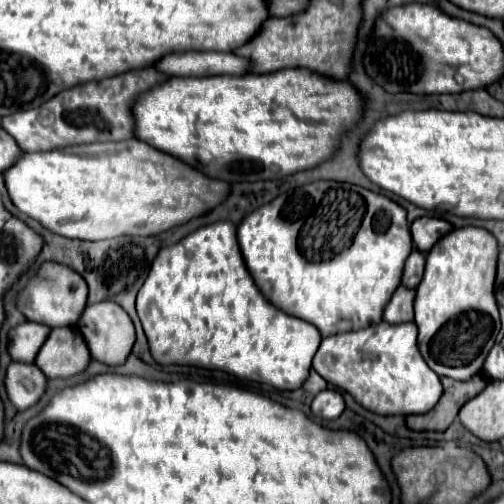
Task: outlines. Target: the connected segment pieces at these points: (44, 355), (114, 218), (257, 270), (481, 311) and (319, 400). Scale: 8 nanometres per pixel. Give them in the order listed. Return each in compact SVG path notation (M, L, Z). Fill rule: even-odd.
M54 327L36 355L36 367L50 379L70 377L86 369L90 353L82 333L74 327Z
M138 139L22 153L14 165L2 171L2 177L10 201L20 213L36 219L42 227L56 235L84 241L100 241L120 235L158 235L174 225L186 223L188 219L210 211L228 195L226 183L212 181L202 173L196 173L196 169L180 165L180 161L174 157L160 153Z
M314 181L258 207L238 225L238 243L262 295L284 313L312 323L322 337L382 321L384 305L400 285L404 257L412 251L406 211L398 203L364 187L338 181Z
M460 227L446 233L428 253L426 269L414 299L418 349L440 377L464 381L482 369L500 331L498 305L492 295L498 243L480 227Z
M324 389L314 397L310 409L314 417L336 419L344 411L344 399L336 389Z

